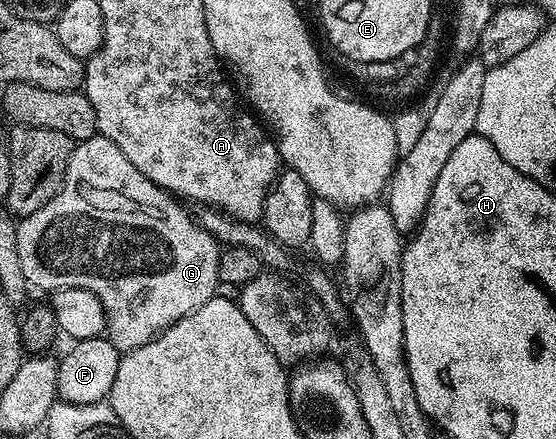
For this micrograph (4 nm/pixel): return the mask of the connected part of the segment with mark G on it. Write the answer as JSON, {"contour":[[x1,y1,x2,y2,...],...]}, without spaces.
{"contour":[[97,136,88,138,84,142,75,143,60,191,45,206,38,208,38,212,19,219,16,231,18,232,18,260,22,260,22,272,28,283,33,287,41,286,45,292,53,290,92,292,104,309,104,315,108,321,106,336,114,344,114,348,121,352,142,348,142,344,151,342,153,338,158,337,167,326,173,326,187,314,192,314,198,308,202,308,202,304,206,304,218,294,216,286,218,287,220,282,218,264,222,249,221,243,217,242,214,236,210,236,210,232,206,232,200,227,199,221,193,215,191,218,179,205,183,206,168,191,163,190,161,186,154,185,146,176,142,176,142,172,138,172,138,168,134,168,134,164,130,164,130,160,126,160,126,156,122,156,122,148,118,148,118,144,114,144,110,139]]}

